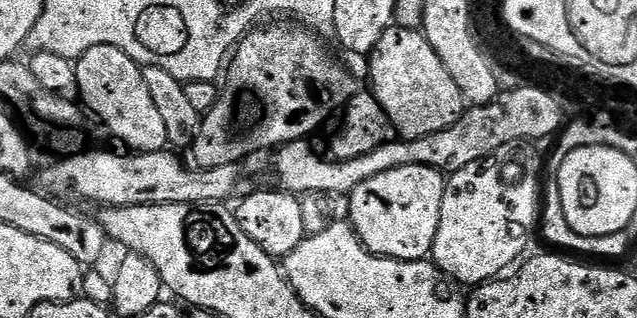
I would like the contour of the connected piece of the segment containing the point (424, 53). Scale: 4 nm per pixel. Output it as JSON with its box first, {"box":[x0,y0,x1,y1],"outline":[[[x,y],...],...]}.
{"box":[367,26,467,139],"outline":[[[390,26],[375,45],[367,63],[373,95],[383,105],[390,124],[407,139],[418,139],[447,129],[467,110],[459,85],[451,81],[451,73],[439,61],[439,53],[431,49],[421,31]]]}

